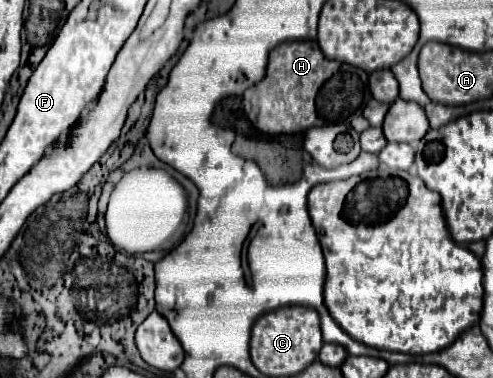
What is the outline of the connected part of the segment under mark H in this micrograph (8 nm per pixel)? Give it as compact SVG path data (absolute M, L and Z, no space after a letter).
M293 40L279 44L269 54L267 74L261 82L245 90L243 94L243 110L251 124L261 132L269 134L293 134L303 132L311 126L317 126L319 116L315 110L315 96L325 80L329 80L337 70L339 62L327 60L315 40Z

